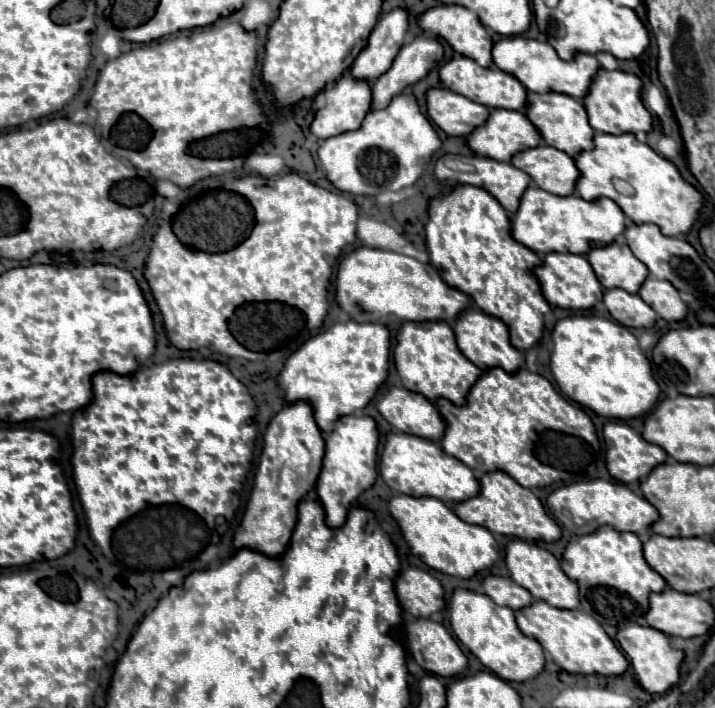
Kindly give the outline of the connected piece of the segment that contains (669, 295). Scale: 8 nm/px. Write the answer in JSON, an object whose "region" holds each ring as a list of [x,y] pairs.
{"region":[[[649,277],[643,283],[639,297],[643,297],[643,301],[647,301],[647,305],[651,305],[651,309],[655,309],[655,313],[669,323],[681,321],[687,315],[687,305],[681,301],[679,291],[669,281]]]}

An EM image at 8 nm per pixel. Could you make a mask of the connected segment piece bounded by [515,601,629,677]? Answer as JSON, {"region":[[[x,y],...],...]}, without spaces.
{"region":[[[535,601],[531,607],[515,611],[519,629],[529,637],[543,645],[545,651],[551,653],[553,661],[567,673],[579,675],[603,675],[603,677],[617,677],[623,675],[629,667],[627,657],[615,645],[615,641],[605,633],[605,629],[587,613],[573,609],[563,611],[557,607],[547,605],[545,601]]]}

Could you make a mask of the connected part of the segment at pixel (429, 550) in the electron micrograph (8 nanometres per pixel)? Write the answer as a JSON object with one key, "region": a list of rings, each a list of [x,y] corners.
{"region":[[[397,495],[389,499],[389,511],[397,519],[407,543],[411,545],[411,551],[435,571],[471,579],[475,573],[489,569],[499,559],[499,545],[493,533],[485,527],[461,521],[453,509],[439,499]]]}

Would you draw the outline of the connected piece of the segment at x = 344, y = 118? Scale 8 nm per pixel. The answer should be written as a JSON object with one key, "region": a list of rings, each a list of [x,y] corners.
{"region":[[[351,75],[337,79],[325,89],[325,105],[315,113],[311,131],[319,139],[357,129],[371,111],[371,87],[363,79]]]}

